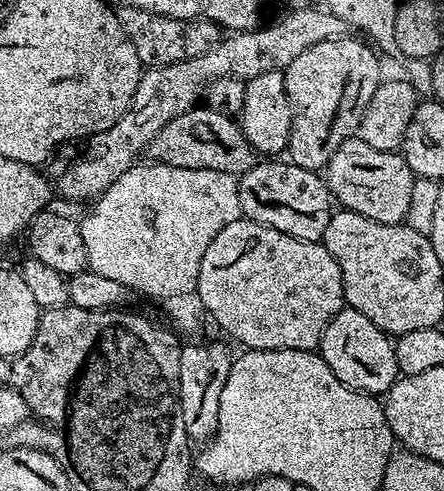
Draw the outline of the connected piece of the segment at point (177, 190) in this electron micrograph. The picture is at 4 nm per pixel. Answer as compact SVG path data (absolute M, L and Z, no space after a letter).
M150 162L148 166L134 165L127 173L123 173L123 177L119 177L119 181L112 183L104 195L92 204L93 212L85 220L82 218L79 226L83 233L83 245L87 245L88 270L99 273L99 277L111 277L111 281L119 281L122 288L134 287L135 290L142 291L145 295L154 295L158 301L164 301L188 291L196 292L199 265L203 265L203 253L207 253L207 245L211 245L213 238L224 227L231 225L231 221L242 218L239 193L237 192L238 180L232 175L224 175L211 169L179 169L166 163L154 162Z

